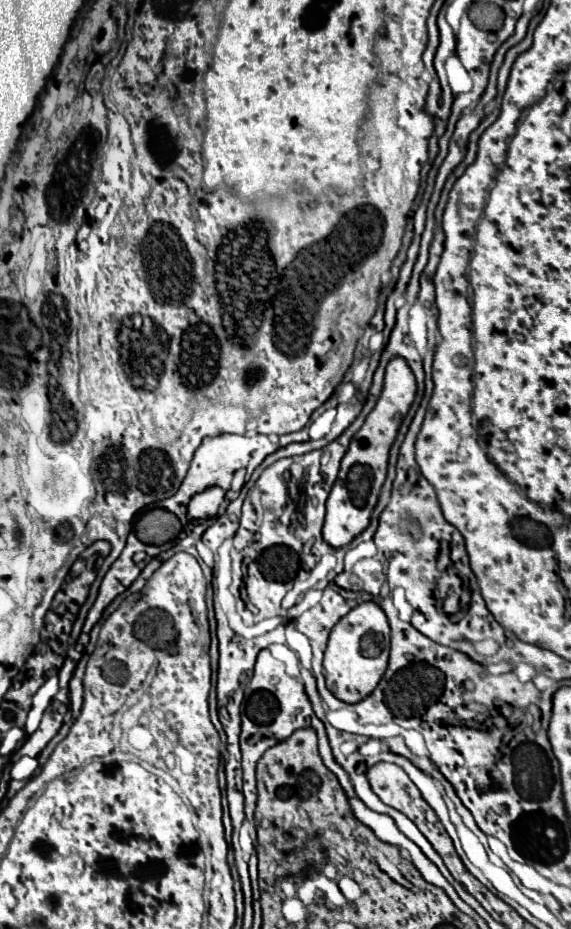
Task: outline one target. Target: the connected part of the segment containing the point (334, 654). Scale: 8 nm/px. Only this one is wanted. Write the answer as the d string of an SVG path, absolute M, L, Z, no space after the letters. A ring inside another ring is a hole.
M364 601L346 613L330 631L328 647L324 651L324 677L326 687L334 697L346 703L358 703L368 697L388 667L390 651L390 625L380 605Z

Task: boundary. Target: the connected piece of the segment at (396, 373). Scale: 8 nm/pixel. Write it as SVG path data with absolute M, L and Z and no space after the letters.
M394 357L384 375L384 389L376 401L376 407L366 417L360 431L352 437L348 453L340 463L338 479L326 501L326 521L322 535L332 547L346 547L358 533L362 533L370 523L370 513L378 501L380 487L386 479L388 451L396 439L402 417L408 413L416 395L416 379L408 363L402 357Z

